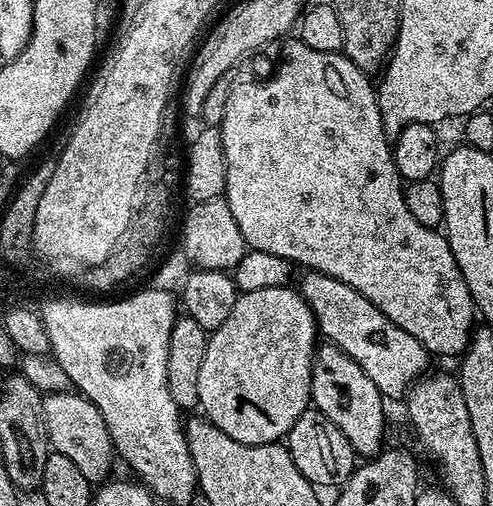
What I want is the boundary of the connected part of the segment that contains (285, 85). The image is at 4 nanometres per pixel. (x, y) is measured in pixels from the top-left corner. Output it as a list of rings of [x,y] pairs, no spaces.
[[[295,40],[284,50],[284,63],[276,70],[269,82],[252,82],[248,87],[233,85],[226,100],[225,115],[218,127],[222,136],[222,148],[226,156],[226,184],[223,197],[228,203],[234,220],[242,232],[245,243],[253,250],[270,252],[282,256],[287,262],[308,266],[309,271],[334,277],[356,289],[371,304],[389,318],[398,328],[410,332],[433,355],[456,354],[467,351],[474,329],[474,307],[472,297],[466,288],[466,280],[450,252],[447,237],[439,229],[424,226],[410,212],[404,199],[402,185],[396,163],[392,161],[392,146],[389,135],[384,132],[380,105],[376,99],[376,86],[368,79],[369,75],[357,67],[343,52],[316,51],[301,40]]]

